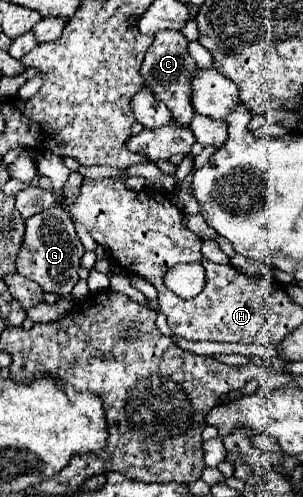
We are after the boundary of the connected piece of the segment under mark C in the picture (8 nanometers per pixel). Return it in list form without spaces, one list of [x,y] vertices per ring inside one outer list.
[[[159,31],[155,33],[155,39],[147,49],[141,65],[141,77],[147,89],[151,89],[151,93],[169,107],[173,121],[181,127],[189,127],[191,119],[195,117],[195,109],[191,103],[191,81],[195,77],[197,65],[189,55],[187,45],[189,41],[181,31]]]

